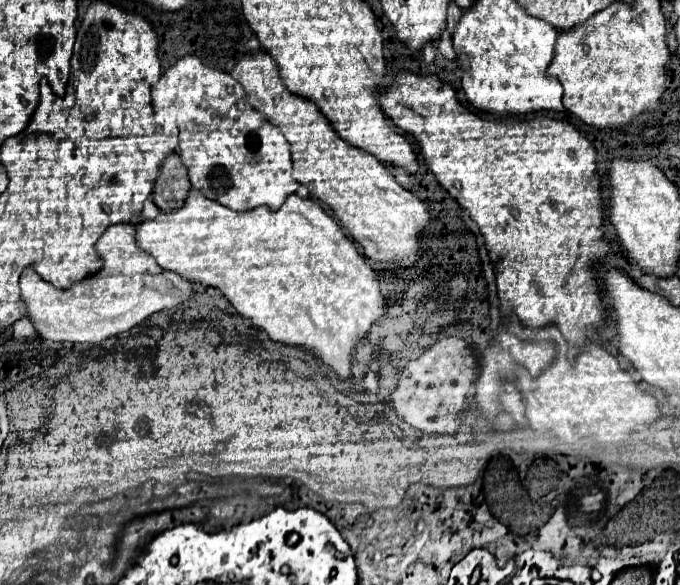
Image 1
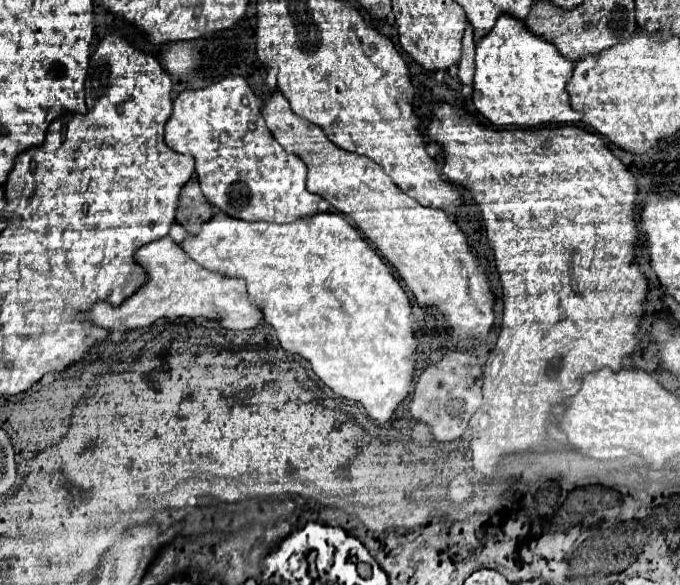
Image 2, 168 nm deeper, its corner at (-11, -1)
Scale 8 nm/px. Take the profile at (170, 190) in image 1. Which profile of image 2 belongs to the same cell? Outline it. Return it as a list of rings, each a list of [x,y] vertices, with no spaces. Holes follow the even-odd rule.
[[[193,177],[181,193],[179,209],[177,209],[177,223],[181,223],[189,233],[199,233],[199,225],[213,217],[215,209],[207,203],[201,193],[199,181]]]

